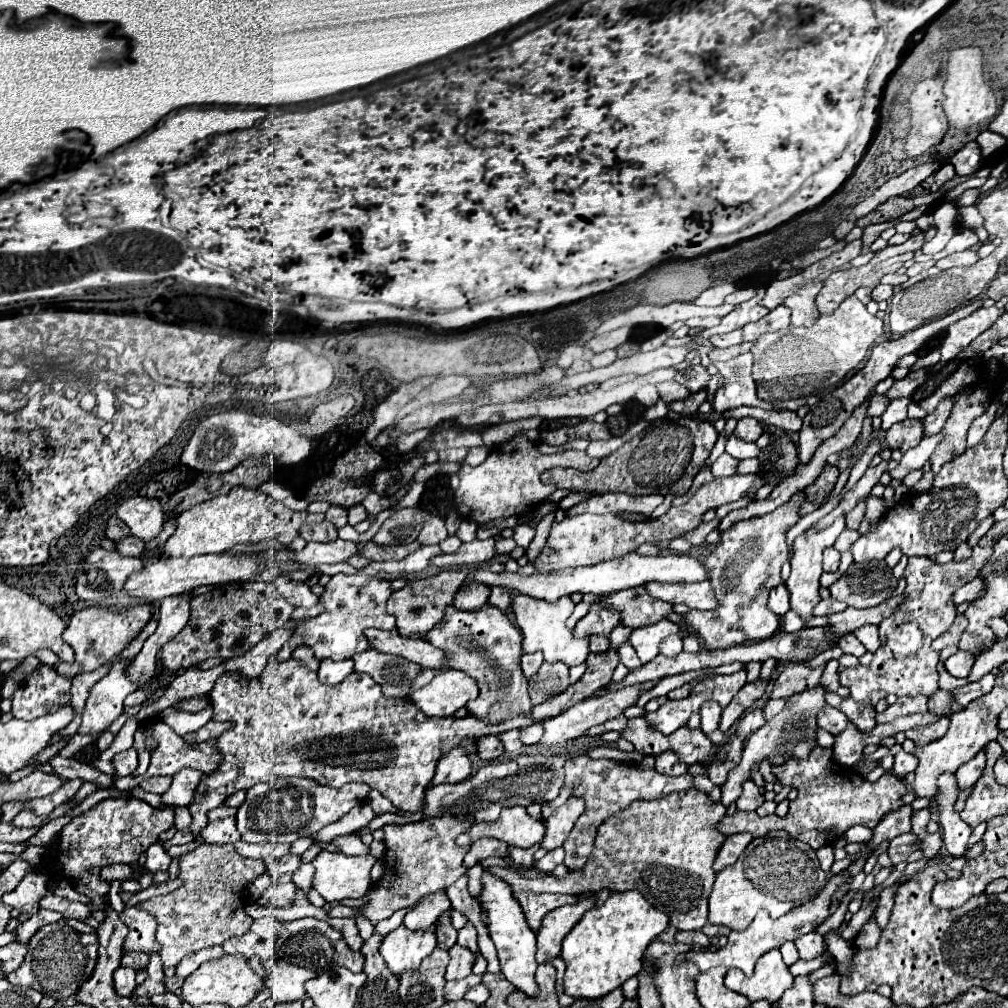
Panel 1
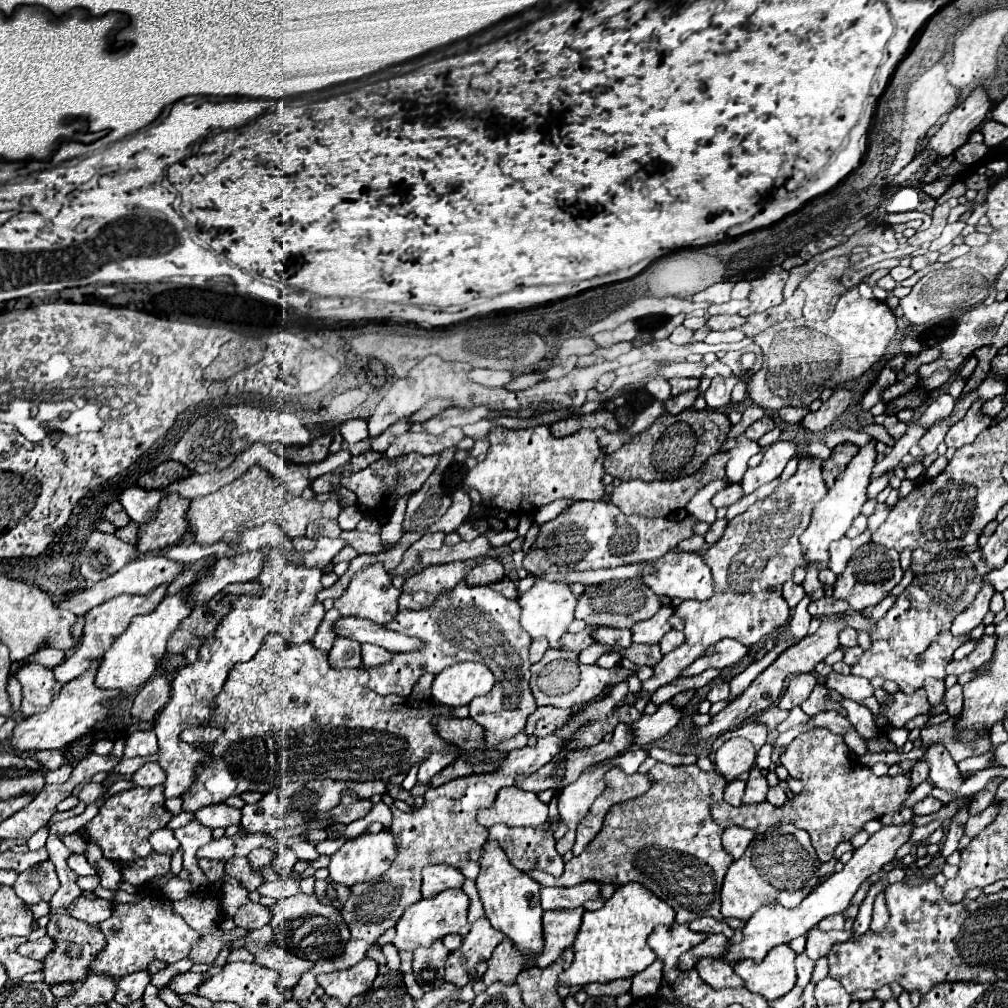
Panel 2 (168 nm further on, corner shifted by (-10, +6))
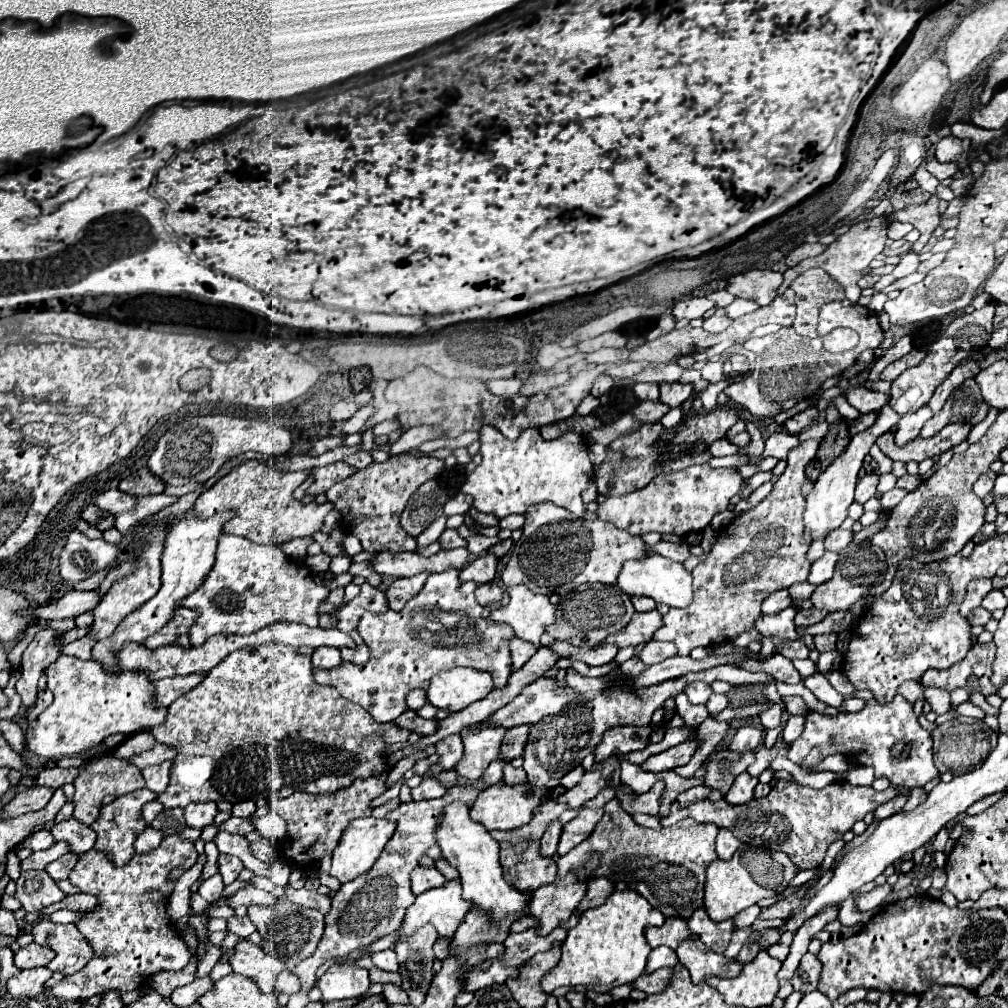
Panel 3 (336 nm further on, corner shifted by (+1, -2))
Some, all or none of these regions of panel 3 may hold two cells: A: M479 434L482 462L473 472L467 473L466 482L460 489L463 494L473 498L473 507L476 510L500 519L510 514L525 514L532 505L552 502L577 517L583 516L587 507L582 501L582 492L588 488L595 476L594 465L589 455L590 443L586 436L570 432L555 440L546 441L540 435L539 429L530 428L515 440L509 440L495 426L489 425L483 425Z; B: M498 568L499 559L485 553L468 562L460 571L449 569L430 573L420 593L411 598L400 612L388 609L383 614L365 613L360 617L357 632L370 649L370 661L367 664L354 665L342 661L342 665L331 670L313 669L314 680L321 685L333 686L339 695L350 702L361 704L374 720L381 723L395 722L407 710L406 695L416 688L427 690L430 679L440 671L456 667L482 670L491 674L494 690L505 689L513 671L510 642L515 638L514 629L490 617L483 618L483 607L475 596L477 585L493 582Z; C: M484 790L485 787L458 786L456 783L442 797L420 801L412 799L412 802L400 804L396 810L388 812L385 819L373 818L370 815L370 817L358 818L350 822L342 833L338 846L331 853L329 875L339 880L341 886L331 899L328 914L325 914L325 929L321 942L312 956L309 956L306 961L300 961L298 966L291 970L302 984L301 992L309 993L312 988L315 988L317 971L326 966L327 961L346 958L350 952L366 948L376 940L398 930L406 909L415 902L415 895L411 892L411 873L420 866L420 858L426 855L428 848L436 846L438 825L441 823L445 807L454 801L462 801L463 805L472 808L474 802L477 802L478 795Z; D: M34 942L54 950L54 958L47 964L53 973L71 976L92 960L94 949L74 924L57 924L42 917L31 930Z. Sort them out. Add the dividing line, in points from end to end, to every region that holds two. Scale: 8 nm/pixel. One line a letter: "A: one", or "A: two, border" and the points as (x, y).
A: one
B: two, border (459, 571), (458, 577), (462, 581), (472, 580), (477, 584)
C: two, border (384, 819), (390, 819), (394, 823), (394, 830), (380, 856), (367, 872), (341, 884)
D: one

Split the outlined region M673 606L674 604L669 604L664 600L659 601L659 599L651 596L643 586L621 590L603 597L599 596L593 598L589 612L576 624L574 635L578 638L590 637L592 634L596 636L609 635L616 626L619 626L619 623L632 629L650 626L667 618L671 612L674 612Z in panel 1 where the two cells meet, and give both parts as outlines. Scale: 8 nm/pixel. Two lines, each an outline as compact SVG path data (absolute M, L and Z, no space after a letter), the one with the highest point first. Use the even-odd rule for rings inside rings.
M643 586L608 594L604 605L616 609L621 615L620 623L632 629L656 624L674 612L674 604L659 601Z
M606 596L593 598L589 612L575 626L575 637L590 637L592 634L609 635L616 626L619 626L620 613L612 607L606 607L604 599Z

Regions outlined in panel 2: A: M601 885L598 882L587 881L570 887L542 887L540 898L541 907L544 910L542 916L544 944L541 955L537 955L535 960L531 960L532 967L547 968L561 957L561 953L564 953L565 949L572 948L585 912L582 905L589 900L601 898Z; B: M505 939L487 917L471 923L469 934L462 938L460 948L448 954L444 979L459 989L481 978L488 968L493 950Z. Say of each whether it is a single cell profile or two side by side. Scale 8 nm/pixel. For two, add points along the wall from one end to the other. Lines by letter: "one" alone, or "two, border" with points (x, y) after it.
A: two, border (581, 907), (548, 909), (544, 911)
B: one

